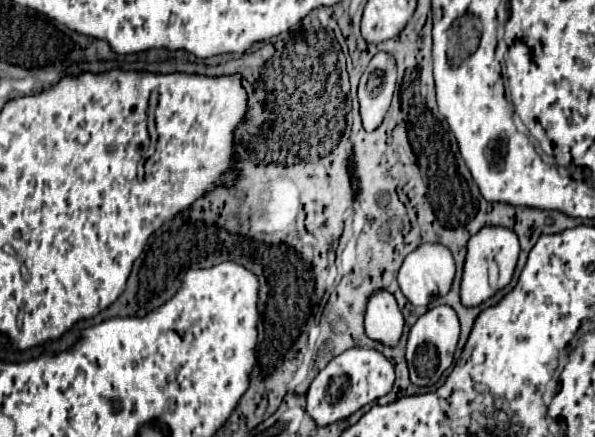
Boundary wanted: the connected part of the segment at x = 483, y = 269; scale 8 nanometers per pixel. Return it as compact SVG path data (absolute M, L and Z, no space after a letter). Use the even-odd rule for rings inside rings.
M483 227L477 235L473 235L467 245L467 259L461 281L461 303L465 307L477 307L487 299L491 299L499 289L507 287L513 279L517 257L519 257L519 241L515 233L511 233L511 229Z

